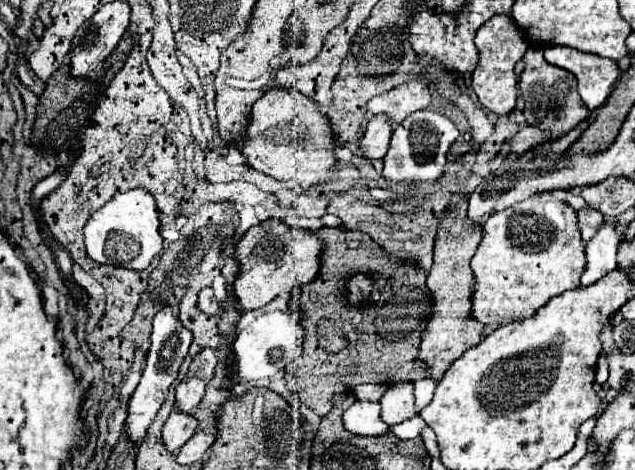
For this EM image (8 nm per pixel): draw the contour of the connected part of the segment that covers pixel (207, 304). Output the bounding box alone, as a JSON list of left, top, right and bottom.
[198,286,220,314]

